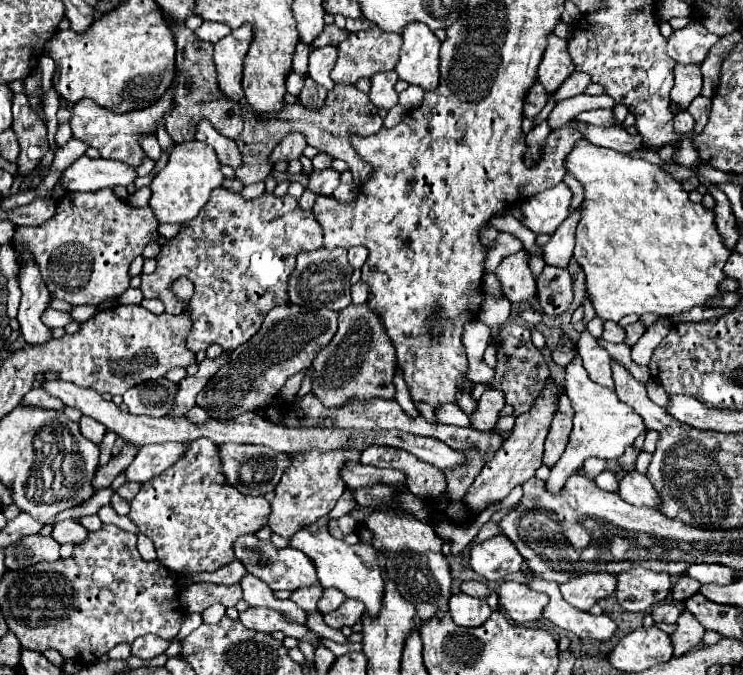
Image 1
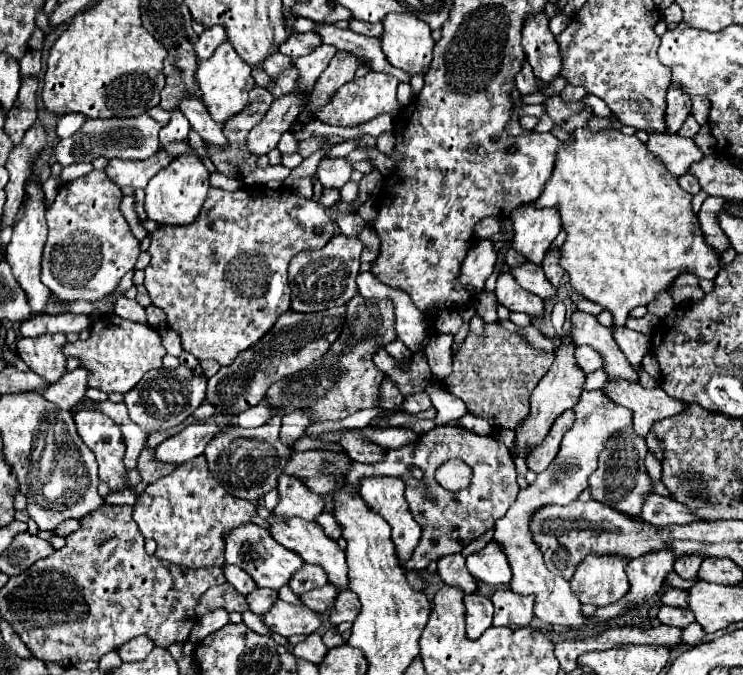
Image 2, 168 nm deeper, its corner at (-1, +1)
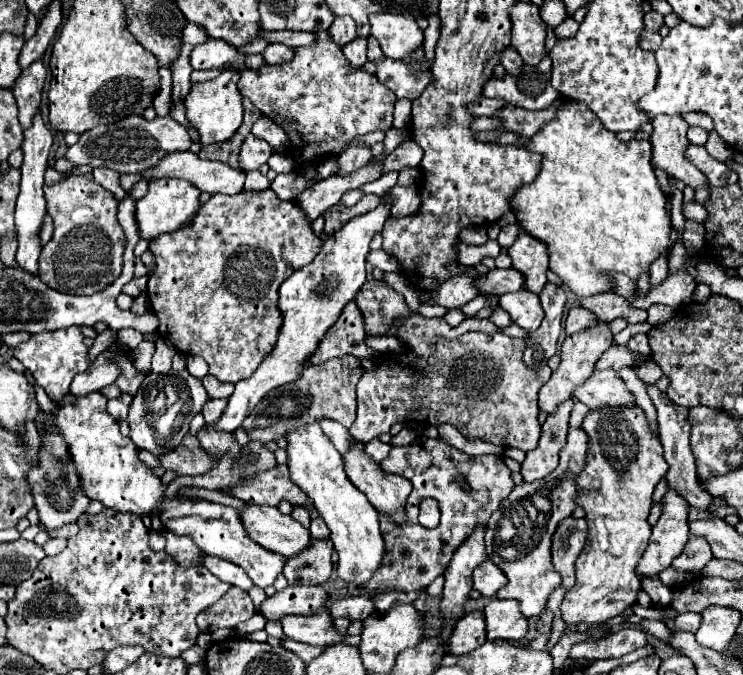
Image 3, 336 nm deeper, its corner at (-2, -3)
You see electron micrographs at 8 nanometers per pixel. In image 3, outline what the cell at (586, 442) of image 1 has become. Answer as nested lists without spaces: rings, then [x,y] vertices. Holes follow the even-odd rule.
[[[582,428],[568,430],[566,446],[560,450],[558,468],[536,482],[518,484],[500,508],[490,516],[486,526],[486,552],[488,558],[506,574],[508,584],[496,592],[500,600],[518,600],[520,612],[526,618],[538,618],[548,604],[548,596],[560,584],[560,574],[552,566],[552,534],[558,524],[568,518],[576,504],[576,486],[572,480],[584,468],[584,452],[588,450],[588,436]]]

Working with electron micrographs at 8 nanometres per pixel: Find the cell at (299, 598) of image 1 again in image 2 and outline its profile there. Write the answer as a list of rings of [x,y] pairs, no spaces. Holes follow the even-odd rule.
[[[305,564],[303,570],[295,572],[293,580],[291,580],[291,590],[297,594],[297,596],[303,596],[305,592],[309,590],[315,590],[315,588],[321,588],[327,584],[327,576],[321,568],[315,568],[311,564]]]

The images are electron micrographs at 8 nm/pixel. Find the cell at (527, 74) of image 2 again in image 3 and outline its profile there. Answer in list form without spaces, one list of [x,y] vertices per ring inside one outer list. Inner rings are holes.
[[[508,46],[502,54],[500,54],[500,64],[506,68],[506,72],[508,74],[516,74],[516,72],[520,72],[520,68],[524,66],[524,62],[520,59],[520,54],[512,48],[512,46]]]

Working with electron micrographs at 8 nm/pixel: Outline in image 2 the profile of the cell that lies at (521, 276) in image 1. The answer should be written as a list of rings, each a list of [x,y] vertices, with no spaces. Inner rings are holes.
[[[501,272],[497,278],[497,288],[495,288],[499,304],[513,312],[525,312],[529,316],[541,316],[543,314],[543,300],[539,296],[519,288],[519,282],[511,272]]]

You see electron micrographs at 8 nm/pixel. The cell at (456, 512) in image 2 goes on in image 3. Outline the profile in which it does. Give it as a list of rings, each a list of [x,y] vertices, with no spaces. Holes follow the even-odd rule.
[[[416,438],[410,446],[392,448],[388,458],[382,460],[380,466],[386,474],[398,474],[402,478],[408,478],[414,490],[406,500],[406,516],[402,522],[396,524],[392,516],[380,514],[378,522],[386,554],[378,570],[366,582],[362,594],[340,598],[328,606],[333,619],[344,617],[348,620],[366,620],[377,611],[372,598],[378,592],[414,592],[426,588],[446,570],[452,554],[472,534],[472,528],[476,528],[476,524],[486,526],[488,516],[492,516],[492,512],[500,506],[500,500],[504,500],[514,488],[510,470],[504,466],[502,458],[468,456],[440,438]],[[462,480],[470,486],[470,490],[462,488]],[[422,498],[434,498],[440,506],[440,524],[428,532],[424,532],[424,526],[418,524],[418,506]]]

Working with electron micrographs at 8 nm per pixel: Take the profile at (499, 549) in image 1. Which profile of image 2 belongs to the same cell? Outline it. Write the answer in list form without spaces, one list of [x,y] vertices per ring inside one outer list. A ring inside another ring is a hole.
[[[491,540],[483,550],[467,556],[469,572],[487,584],[509,584],[511,568],[503,548]]]

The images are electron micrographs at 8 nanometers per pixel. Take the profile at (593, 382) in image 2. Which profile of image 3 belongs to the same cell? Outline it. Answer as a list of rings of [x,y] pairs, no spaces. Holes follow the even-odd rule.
[[[575,402],[574,408],[570,415],[569,427],[579,428],[581,427],[584,417],[589,412],[589,408],[581,402]]]

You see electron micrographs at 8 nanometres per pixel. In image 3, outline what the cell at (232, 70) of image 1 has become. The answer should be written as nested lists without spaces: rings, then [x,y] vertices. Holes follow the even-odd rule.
[[[224,70],[218,78],[192,86],[190,94],[184,100],[186,118],[188,118],[190,126],[198,132],[200,144],[208,146],[208,144],[216,144],[216,142],[226,142],[240,128],[244,110],[242,110],[242,96],[240,96],[236,84],[238,84],[238,72]]]

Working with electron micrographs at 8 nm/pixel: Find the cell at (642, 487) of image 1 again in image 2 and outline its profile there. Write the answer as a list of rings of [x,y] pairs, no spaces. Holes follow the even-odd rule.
[[[649,492],[643,496],[643,508],[641,508],[641,518],[651,522],[651,524],[689,524],[699,520],[697,516],[691,516],[683,504],[675,502],[673,498]]]

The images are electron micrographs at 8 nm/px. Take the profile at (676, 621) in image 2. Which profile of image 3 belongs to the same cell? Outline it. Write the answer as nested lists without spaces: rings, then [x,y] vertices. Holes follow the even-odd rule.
[[[690,612],[678,614],[678,616],[676,616],[676,628],[694,634],[694,632],[700,628],[700,620],[702,620],[700,614],[690,614]]]

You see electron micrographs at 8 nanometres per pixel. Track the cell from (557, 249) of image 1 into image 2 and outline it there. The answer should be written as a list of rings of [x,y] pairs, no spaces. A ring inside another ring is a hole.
[[[557,248],[557,250],[547,250],[547,254],[545,254],[543,262],[541,262],[543,270],[547,272],[547,278],[549,278],[555,286],[559,286],[559,280],[561,280],[561,276],[563,276],[563,268],[561,268],[559,260],[561,260],[561,250]]]

